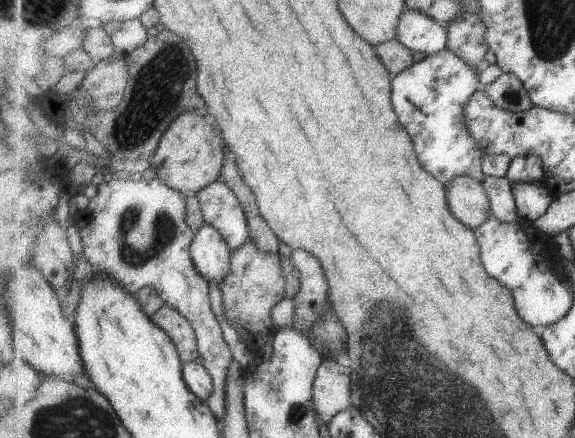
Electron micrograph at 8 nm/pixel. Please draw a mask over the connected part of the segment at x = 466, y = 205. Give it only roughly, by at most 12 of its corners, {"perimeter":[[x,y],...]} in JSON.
{"perimeter":[[483,181],[447,186],[453,214],[475,230],[492,216]]}

